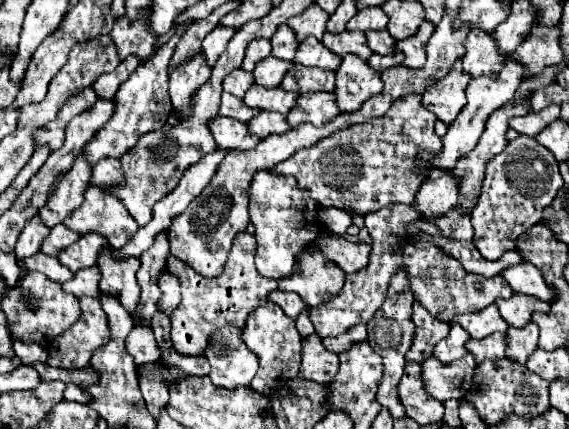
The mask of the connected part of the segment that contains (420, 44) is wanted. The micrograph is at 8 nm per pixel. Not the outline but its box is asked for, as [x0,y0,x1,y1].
[396,22,434,70]

